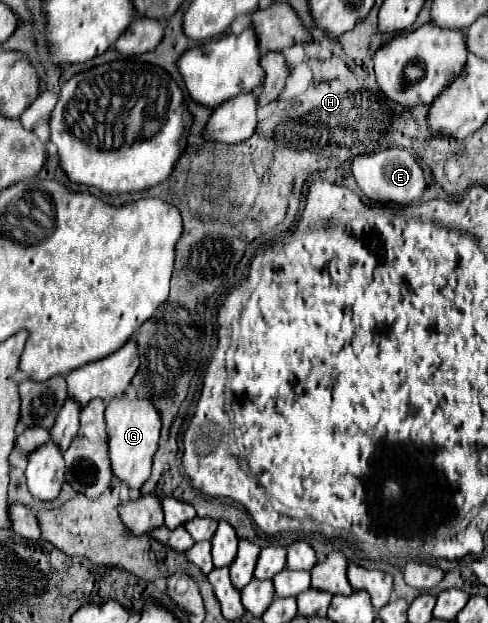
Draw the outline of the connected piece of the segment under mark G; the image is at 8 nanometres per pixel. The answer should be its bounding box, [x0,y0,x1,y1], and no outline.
[106,395,162,489]

